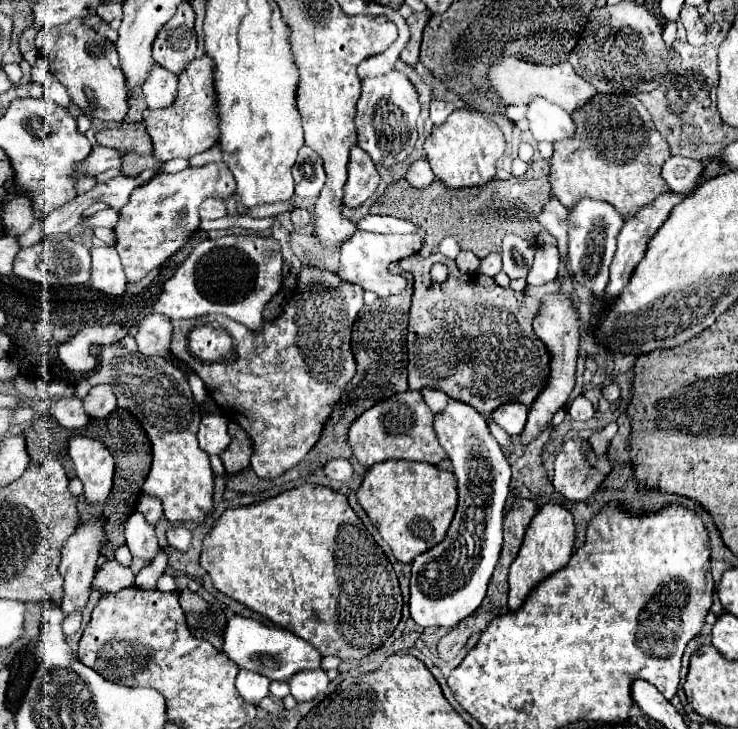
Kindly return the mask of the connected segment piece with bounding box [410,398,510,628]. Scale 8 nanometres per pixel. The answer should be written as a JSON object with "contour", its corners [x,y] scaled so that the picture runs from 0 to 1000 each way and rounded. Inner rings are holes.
{"contour":[[[610,546],[607,557],[588,571],[585,587],[593,609],[604,617],[615,639],[623,683],[618,708],[599,746],[591,746],[558,771],[556,845],[572,861],[612,861],[637,845],[659,818],[680,752],[680,713],[691,672],[691,636],[680,612],[667,601],[661,576],[637,554]]]}

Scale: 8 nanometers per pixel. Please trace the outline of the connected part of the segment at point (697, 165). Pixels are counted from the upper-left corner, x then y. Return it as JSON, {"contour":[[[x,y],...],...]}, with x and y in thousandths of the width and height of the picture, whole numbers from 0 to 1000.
{"contour":[[[911,214],[900,228],[897,228],[897,244],[902,255],[913,263],[924,263],[938,269],[943,255],[949,252],[949,244],[954,239],[954,225],[938,217],[924,217],[924,214]]]}

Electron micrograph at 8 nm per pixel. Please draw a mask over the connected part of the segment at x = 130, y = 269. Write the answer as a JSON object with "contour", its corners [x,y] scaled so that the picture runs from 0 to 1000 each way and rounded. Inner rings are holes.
{"contour":[[[304,222],[279,225],[274,230],[257,228],[241,239],[217,239],[195,255],[182,258],[176,277],[163,288],[163,302],[154,313],[157,343],[171,381],[176,387],[195,381],[203,370],[214,368],[228,351],[252,335],[252,329],[268,314],[268,283],[276,272],[306,274],[317,263],[320,247]]]}

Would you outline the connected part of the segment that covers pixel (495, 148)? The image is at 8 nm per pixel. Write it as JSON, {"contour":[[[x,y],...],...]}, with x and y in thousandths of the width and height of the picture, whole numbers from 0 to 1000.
{"contour":[[[631,148],[615,151],[612,159],[599,173],[591,173],[583,189],[575,195],[575,209],[585,236],[610,258],[653,255],[664,250],[672,241],[672,233],[680,228],[682,233],[692,237],[694,221],[684,217],[686,206],[680,178],[656,156],[637,154]]]}

